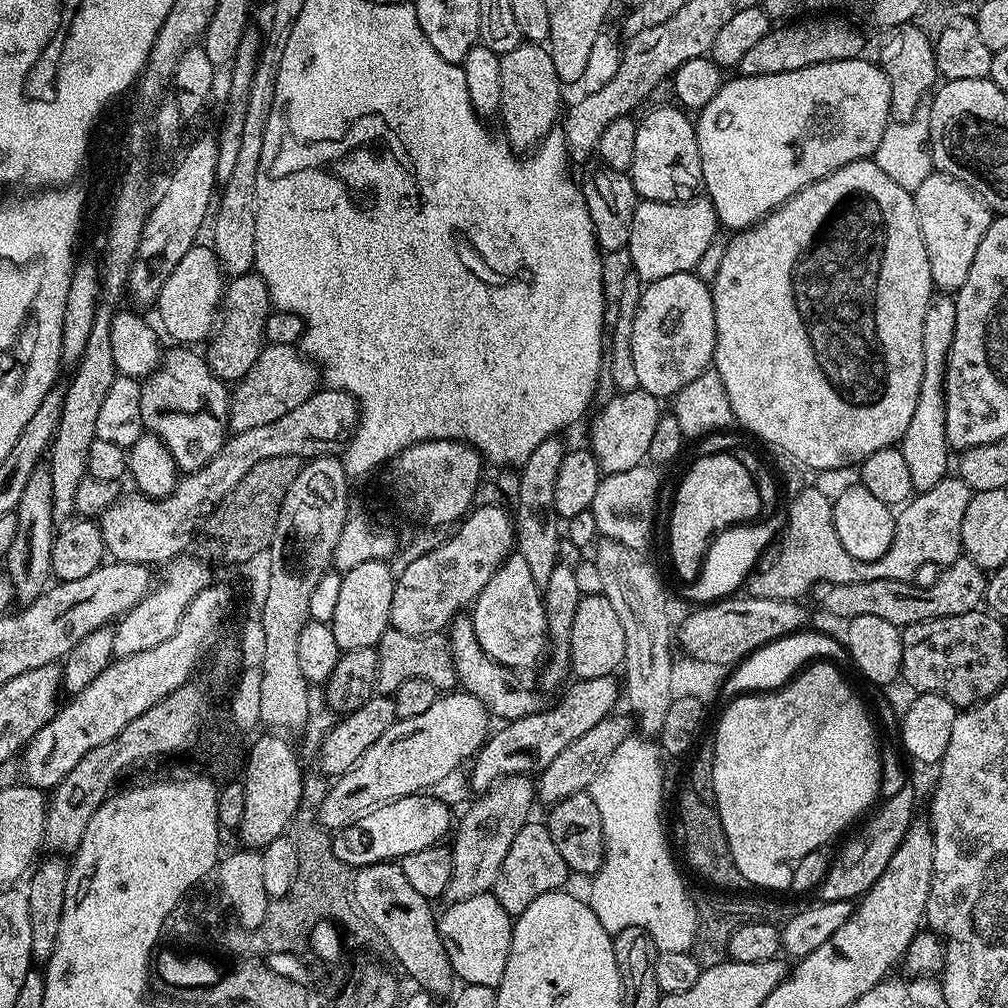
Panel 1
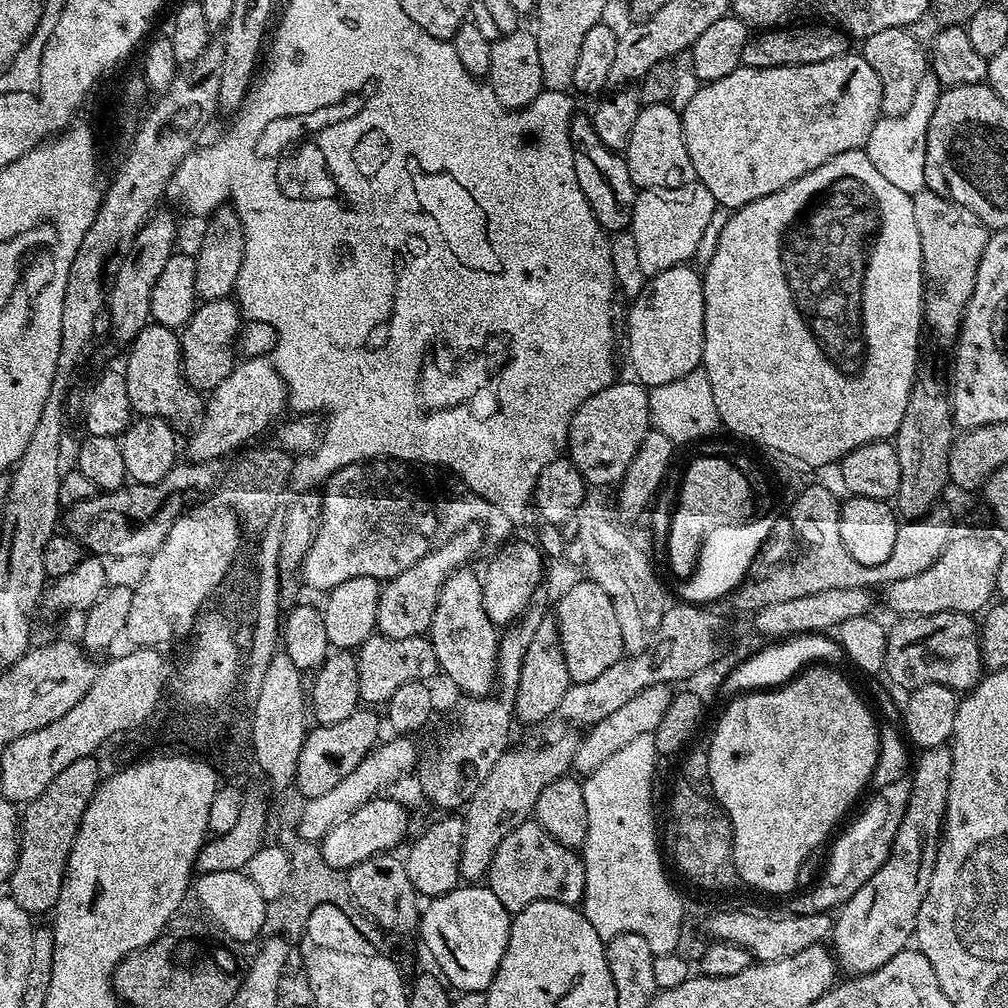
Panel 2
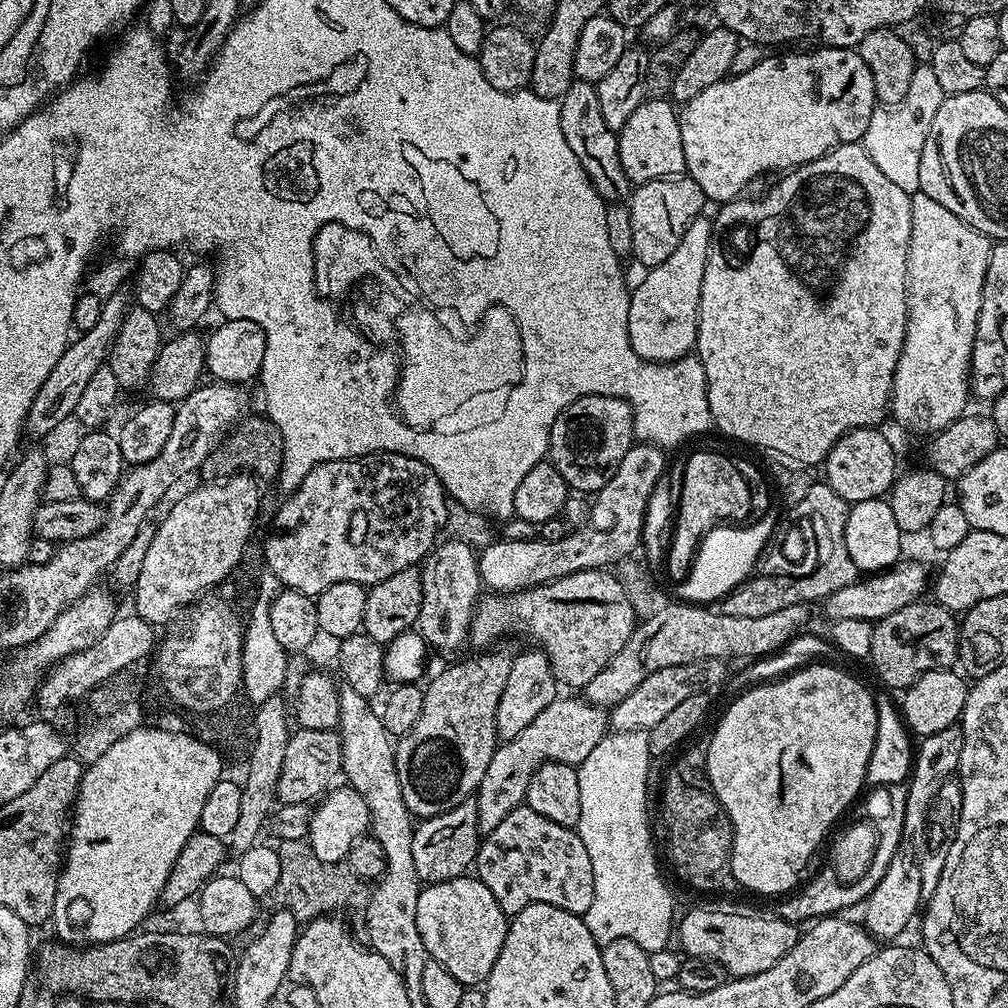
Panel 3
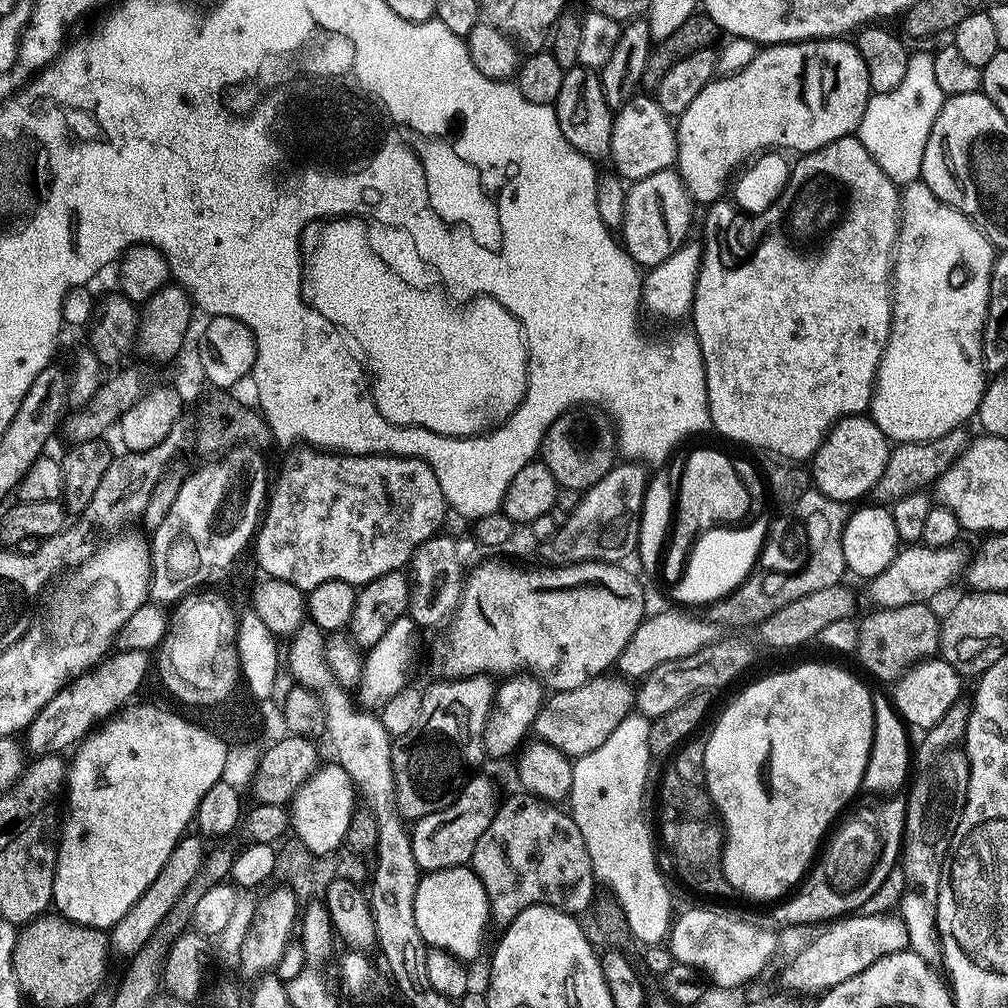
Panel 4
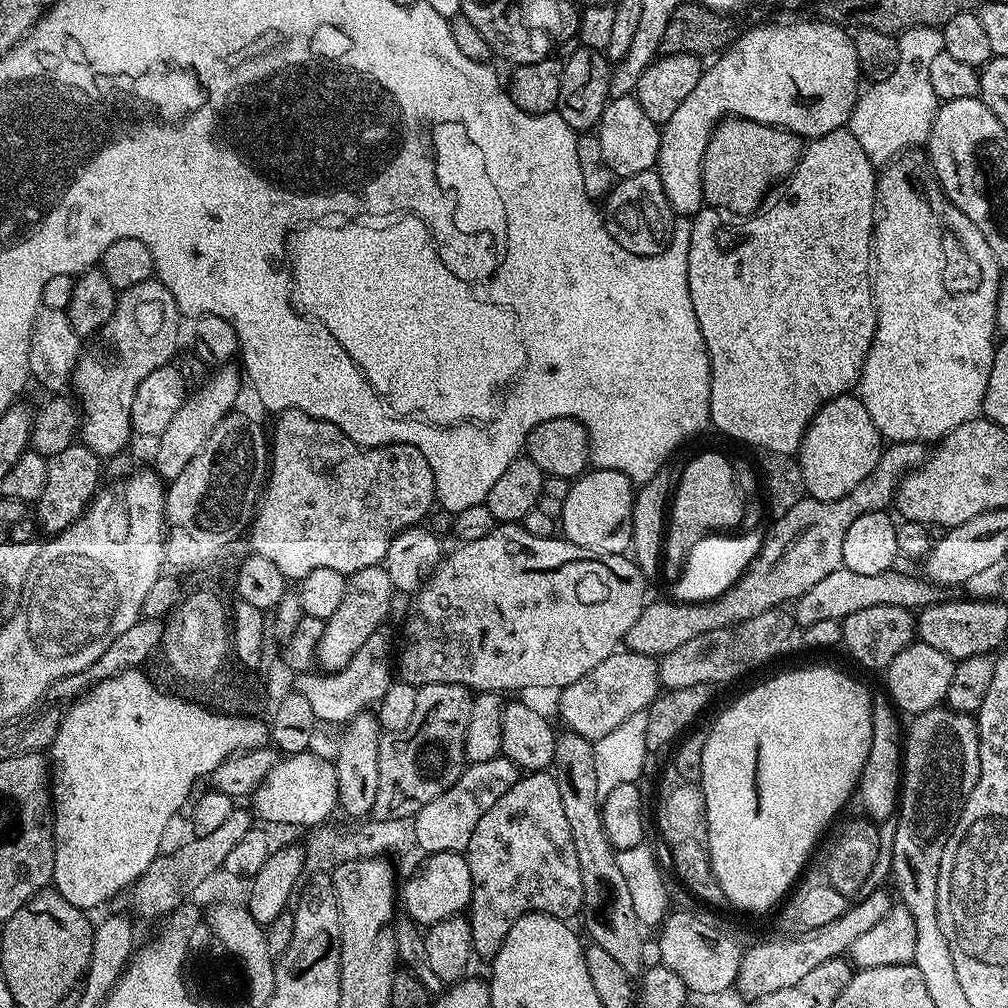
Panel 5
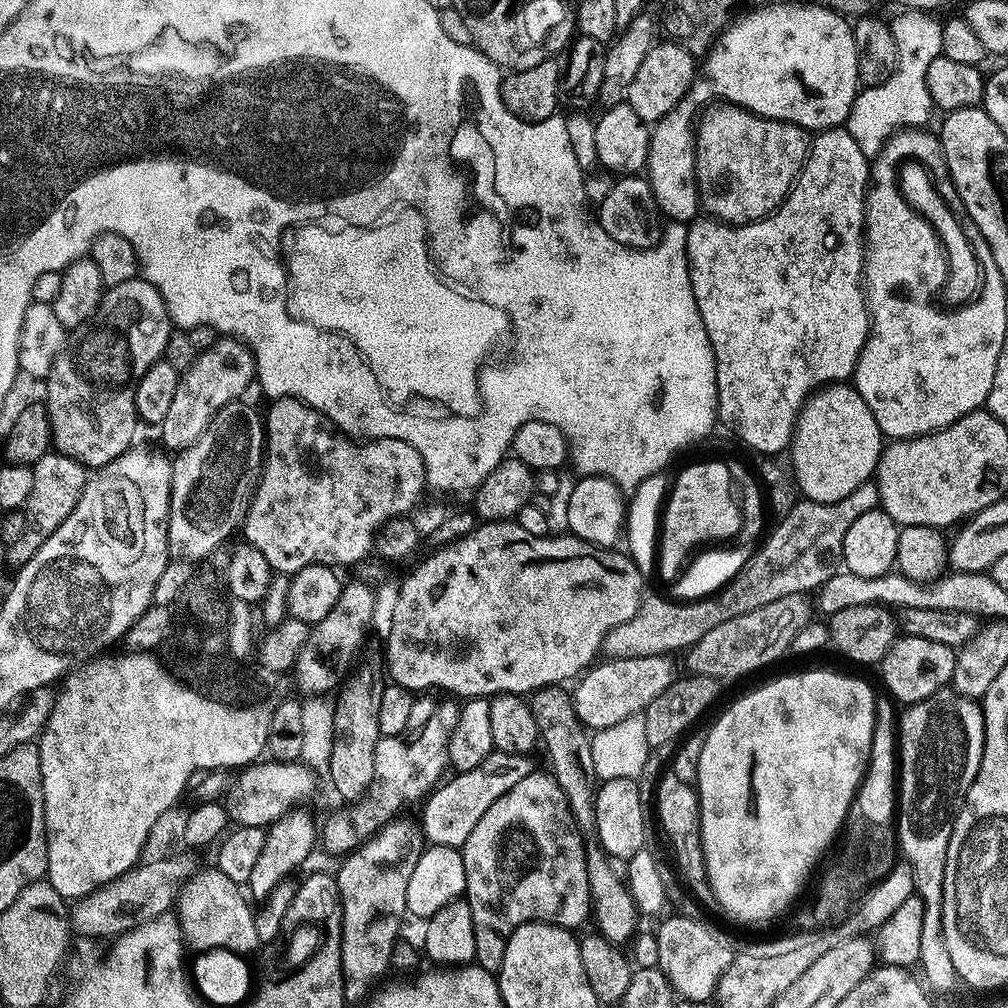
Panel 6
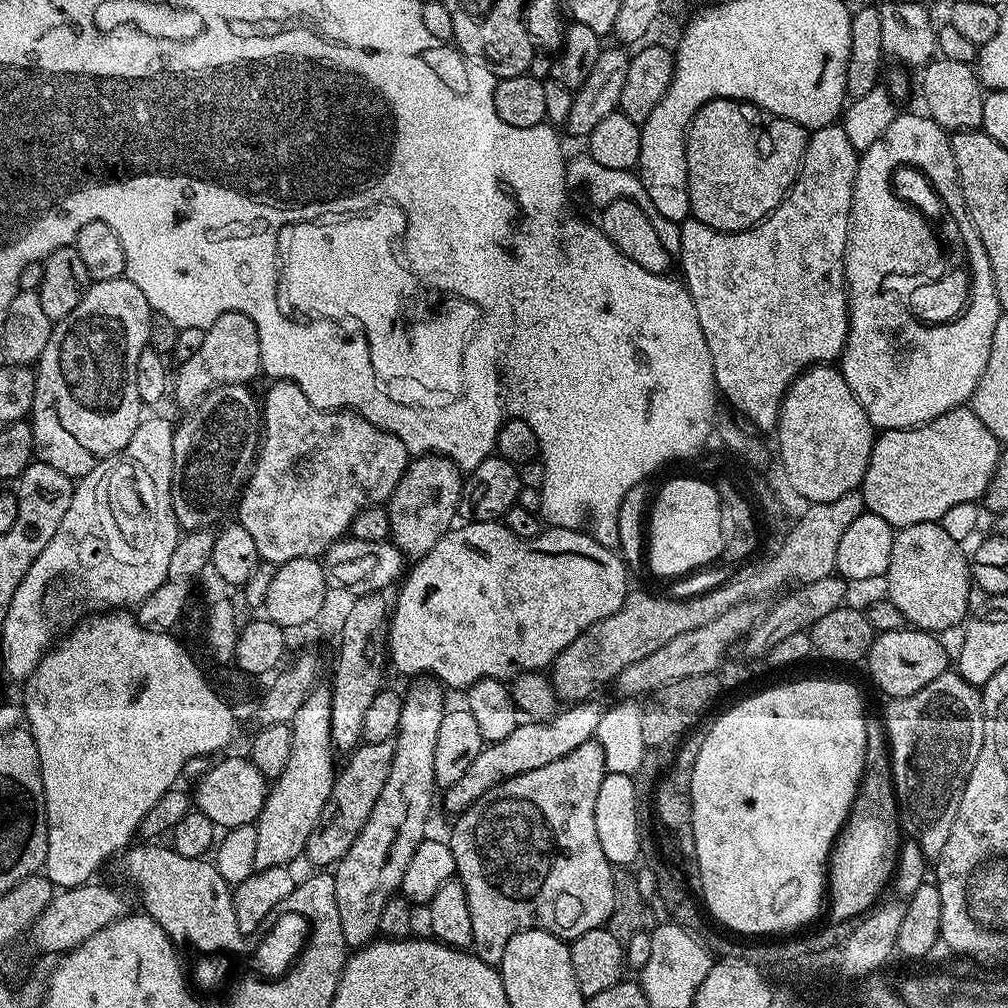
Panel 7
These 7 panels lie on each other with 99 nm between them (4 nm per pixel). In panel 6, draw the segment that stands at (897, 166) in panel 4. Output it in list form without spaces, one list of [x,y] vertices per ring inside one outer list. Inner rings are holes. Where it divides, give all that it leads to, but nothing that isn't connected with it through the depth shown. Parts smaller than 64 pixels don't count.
[[[900,10],[890,23],[894,34],[894,46],[898,50],[896,69],[886,82],[873,88],[864,88],[852,103],[846,121],[850,138],[858,142],[858,150],[869,158],[875,158],[884,149],[884,143],[895,132],[905,128],[924,126],[928,115],[934,112],[930,90],[926,90],[926,70],[930,62],[938,58],[942,50],[941,21],[927,11]]]

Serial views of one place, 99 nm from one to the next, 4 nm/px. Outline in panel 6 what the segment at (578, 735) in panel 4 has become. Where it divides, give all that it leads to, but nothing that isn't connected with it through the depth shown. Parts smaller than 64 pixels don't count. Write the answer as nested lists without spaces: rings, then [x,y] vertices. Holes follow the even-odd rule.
[[[647,656],[646,658],[611,658],[605,664],[597,663],[589,667],[579,677],[580,685],[574,688],[576,713],[589,730],[599,730],[606,726],[614,726],[614,722],[622,722],[622,718],[630,718],[643,713],[662,690],[666,690],[677,679],[678,671],[672,665],[673,657]]]

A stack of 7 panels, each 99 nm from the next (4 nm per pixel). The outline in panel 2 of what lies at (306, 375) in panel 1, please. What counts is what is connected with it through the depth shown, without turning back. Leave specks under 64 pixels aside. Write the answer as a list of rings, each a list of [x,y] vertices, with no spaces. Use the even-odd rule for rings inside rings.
[[[269,357],[241,359],[232,373],[207,397],[202,419],[194,428],[196,433],[188,440],[187,459],[192,462],[223,461],[223,456],[230,455],[235,448],[243,449],[252,442],[247,440],[262,435],[286,412],[287,403],[288,388]]]

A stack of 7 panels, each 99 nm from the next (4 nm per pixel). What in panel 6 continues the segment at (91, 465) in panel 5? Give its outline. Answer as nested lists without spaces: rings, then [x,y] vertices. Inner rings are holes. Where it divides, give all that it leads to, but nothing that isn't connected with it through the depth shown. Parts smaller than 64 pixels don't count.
[[[50,450],[45,456],[38,458],[38,462],[31,465],[31,470],[33,486],[30,487],[29,498],[22,507],[28,527],[18,543],[7,545],[6,548],[8,560],[13,566],[25,564],[36,553],[38,546],[42,546],[42,542],[46,542],[46,538],[54,534],[54,530],[58,530],[58,526],[62,526],[66,518],[70,518],[74,506],[78,506],[78,498],[82,498],[85,484],[90,479],[83,464],[55,450]]]

